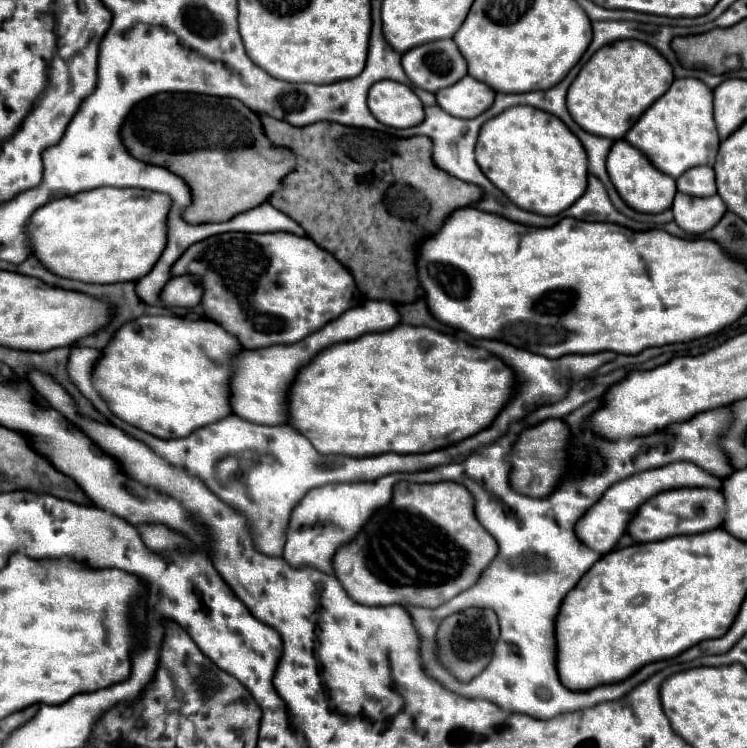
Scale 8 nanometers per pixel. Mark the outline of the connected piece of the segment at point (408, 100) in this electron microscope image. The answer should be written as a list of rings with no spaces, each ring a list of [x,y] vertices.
[[[380,81],[370,87],[368,109],[386,127],[406,129],[424,121],[424,105],[416,93],[398,81]]]

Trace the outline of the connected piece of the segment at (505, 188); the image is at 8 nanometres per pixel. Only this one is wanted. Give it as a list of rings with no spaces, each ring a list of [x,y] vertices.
[[[512,107],[486,121],[476,143],[482,173],[520,209],[554,217],[586,191],[586,153],[578,137],[558,117],[534,107]]]

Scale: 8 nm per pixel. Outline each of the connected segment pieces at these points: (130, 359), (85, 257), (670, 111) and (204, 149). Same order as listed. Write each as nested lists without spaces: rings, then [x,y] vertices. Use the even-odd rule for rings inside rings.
[[[171,313],[138,317],[136,321],[122,325],[104,347],[98,363],[92,369],[92,385],[106,401],[108,409],[128,425],[134,425],[160,439],[186,437],[192,433],[192,429],[230,415],[230,359],[238,349],[242,349],[242,345],[207,318],[190,321],[187,317]]]
[[[98,187],[92,191],[82,191],[72,197],[62,197],[48,201],[38,207],[28,225],[28,247],[30,253],[54,275],[82,281],[82,283],[122,283],[138,281],[144,277],[166,245],[166,213],[170,209],[170,197],[144,189],[116,189]]]
[[[676,79],[670,89],[642,113],[624,141],[640,149],[656,169],[674,179],[698,165],[712,167],[720,145],[712,117],[712,91],[698,79]]]
[[[158,93],[134,105],[134,111],[126,117],[122,131],[122,145],[126,151],[144,163],[162,165],[164,169],[176,173],[192,191],[192,203],[184,209],[182,219],[186,223],[218,223],[228,221],[234,215],[258,207],[266,201],[278,187],[284,175],[292,171],[294,159],[288,149],[274,149],[270,141],[264,137],[264,129],[260,119],[252,109],[248,109],[238,99],[228,97],[210,97],[196,93]],[[260,137],[260,151],[268,149],[268,153],[256,153],[256,143]]]

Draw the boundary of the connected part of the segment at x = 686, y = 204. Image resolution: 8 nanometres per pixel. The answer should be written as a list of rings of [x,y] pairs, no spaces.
[[[676,193],[672,213],[676,225],[688,235],[702,235],[722,219],[722,215],[726,213],[726,205],[718,195],[684,197],[684,193]]]

